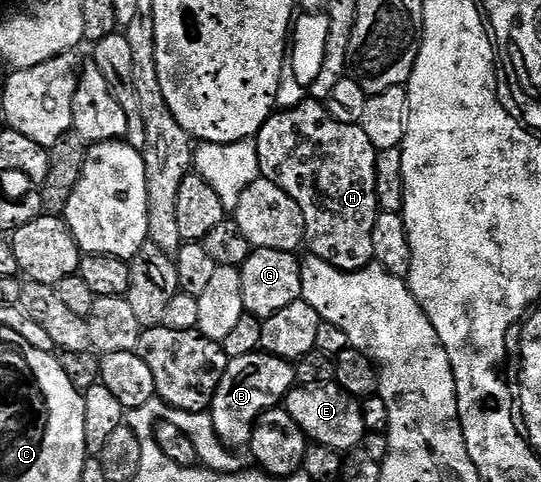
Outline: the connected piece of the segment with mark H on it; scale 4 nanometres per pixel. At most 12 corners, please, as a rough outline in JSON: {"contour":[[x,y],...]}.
{"contour":[[308,97],[255,136],[260,178],[340,271],[374,262],[378,150]]}

